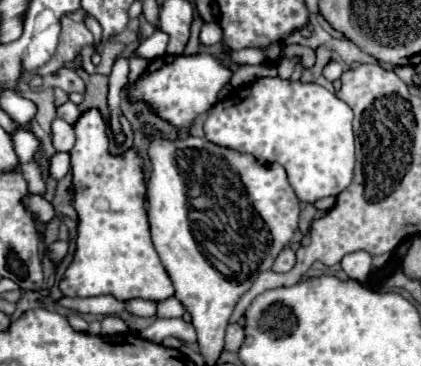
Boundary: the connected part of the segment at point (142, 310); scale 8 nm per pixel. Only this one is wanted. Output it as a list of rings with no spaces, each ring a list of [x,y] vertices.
[[[128,300],[126,302],[126,310],[130,314],[142,316],[142,318],[150,318],[150,316],[156,314],[156,306],[152,304],[152,308],[150,308],[150,302],[146,302],[146,300]]]

